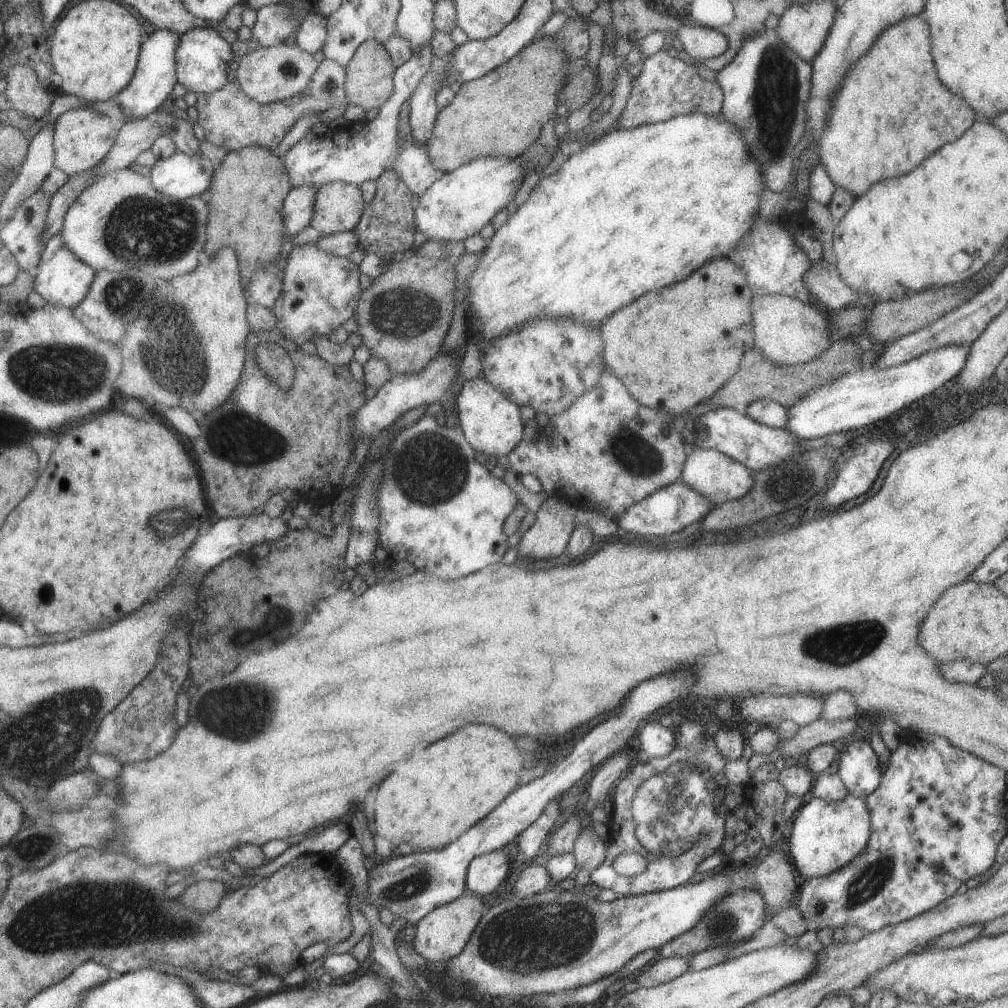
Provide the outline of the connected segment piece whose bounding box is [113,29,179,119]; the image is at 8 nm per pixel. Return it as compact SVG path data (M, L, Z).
M171 29L154 30L145 36L129 84L113 98L125 114L132 116L133 119L152 117L155 110L165 103L173 84L176 83L174 52L178 40L179 34Z

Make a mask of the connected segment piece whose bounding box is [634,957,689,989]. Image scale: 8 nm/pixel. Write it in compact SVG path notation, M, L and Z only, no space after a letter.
M671 957L655 961L647 970L636 976L634 982L637 989L648 989L678 977L687 971L688 958Z

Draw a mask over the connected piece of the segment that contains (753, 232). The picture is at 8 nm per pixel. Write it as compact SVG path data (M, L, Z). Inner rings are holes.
M755 212L751 228L742 236L727 258L743 271L753 296L787 295L808 303L816 303L802 281L803 273L811 262L795 244L788 232L788 226L789 220L780 219L770 224Z

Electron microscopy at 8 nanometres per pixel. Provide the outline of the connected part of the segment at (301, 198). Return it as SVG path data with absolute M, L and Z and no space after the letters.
M315 185L290 187L282 202L282 217L285 235L295 235L310 224L316 192Z

